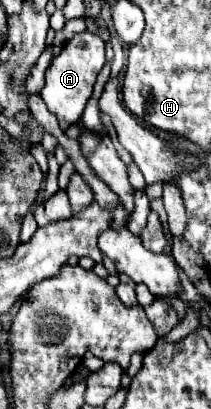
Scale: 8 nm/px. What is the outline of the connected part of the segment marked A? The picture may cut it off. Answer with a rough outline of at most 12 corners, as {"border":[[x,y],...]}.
{"border":[[74,34],[52,56],[40,98],[62,130],[80,120],[104,40]]}

